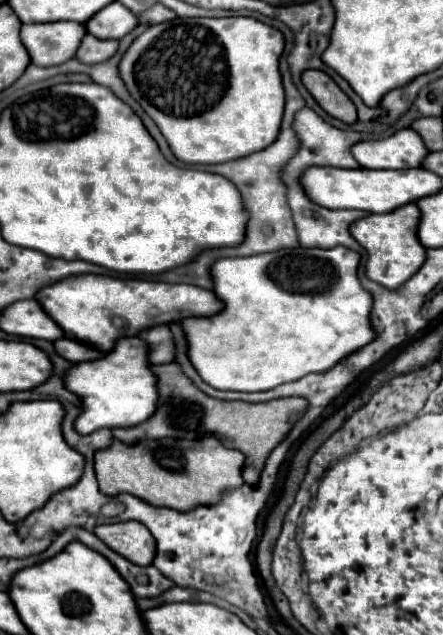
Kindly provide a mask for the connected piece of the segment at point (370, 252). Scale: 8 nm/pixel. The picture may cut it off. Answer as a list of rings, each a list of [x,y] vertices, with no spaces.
[[[409,203],[405,207],[399,207],[397,211],[385,215],[369,215],[351,225],[351,235],[367,251],[367,277],[371,281],[387,289],[399,289],[421,269],[421,265],[427,259],[427,249],[421,245],[417,237],[415,223],[419,223],[419,219],[419,207],[415,203]]]

